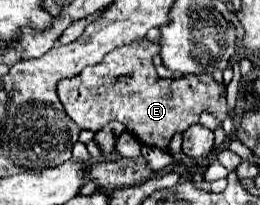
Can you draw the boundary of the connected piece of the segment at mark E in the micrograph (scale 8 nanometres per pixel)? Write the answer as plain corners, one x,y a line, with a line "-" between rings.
143,38
135,44
115,48
103,58
101,64
87,66
79,76
63,80
57,92
69,118
79,128
87,128
91,132
97,132
111,120
119,120
143,144
167,150
173,134
191,128
191,124
197,124
203,110
211,112
221,122
227,116
235,116
233,112
229,114
225,84
215,82
211,74
179,80
159,78
153,66
155,54
159,54
159,44

